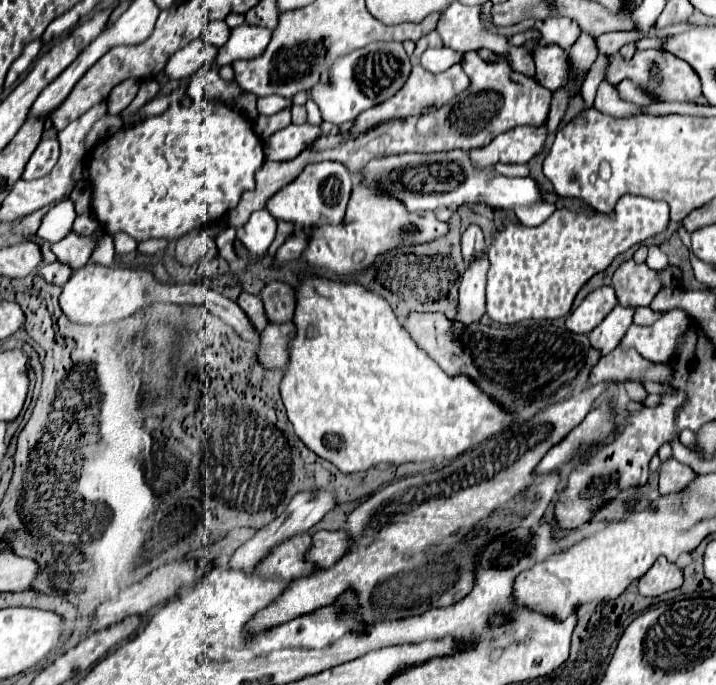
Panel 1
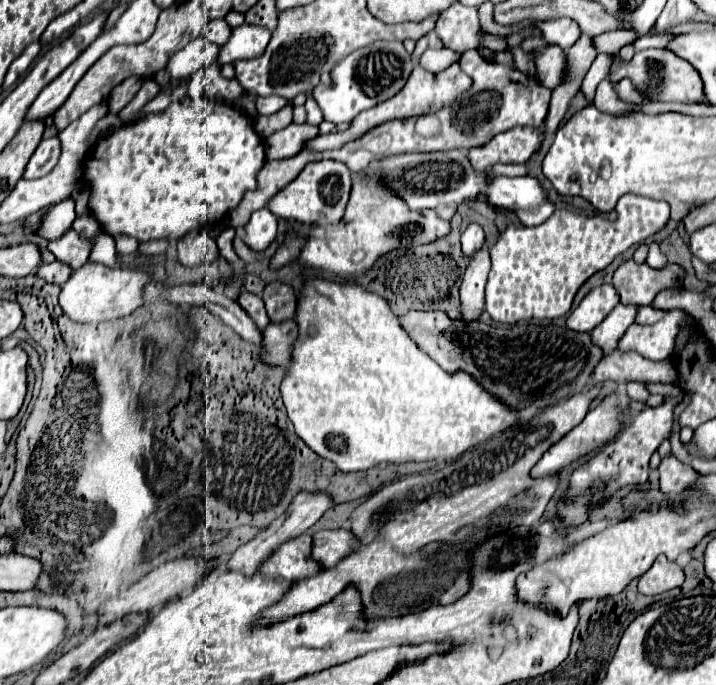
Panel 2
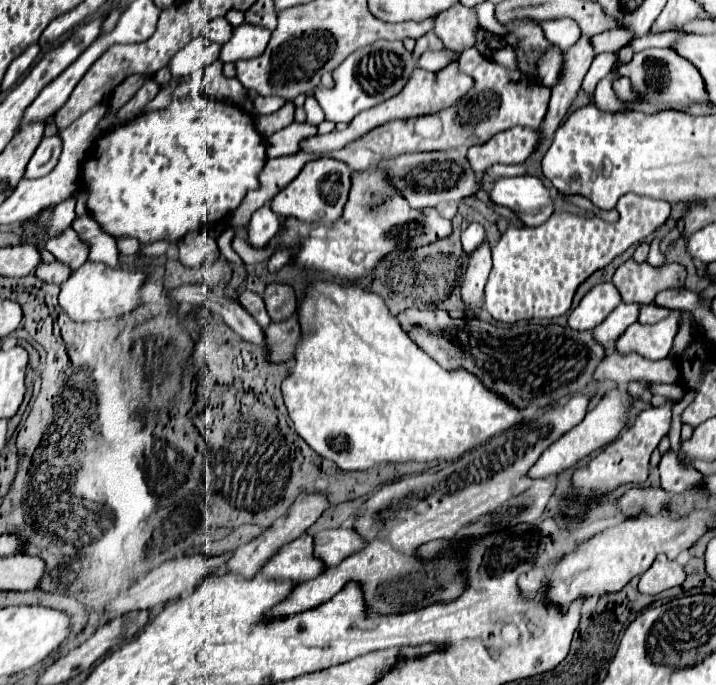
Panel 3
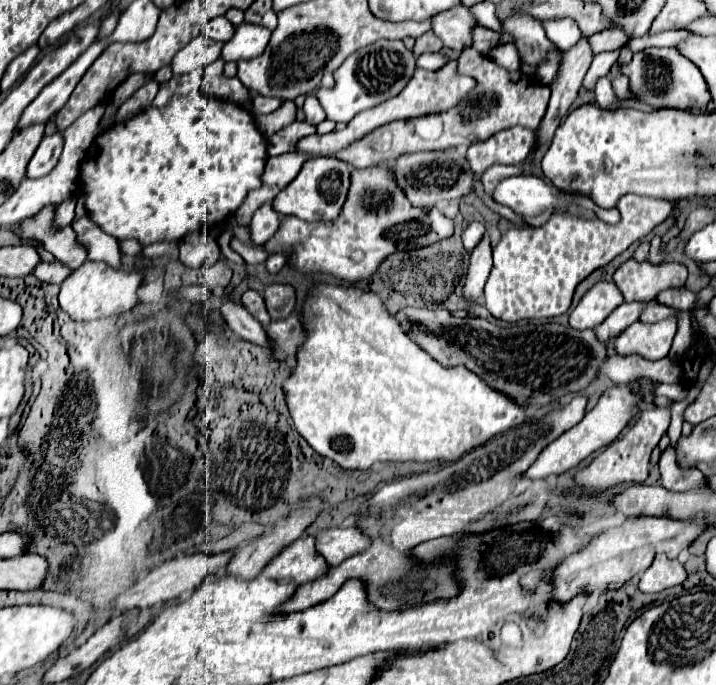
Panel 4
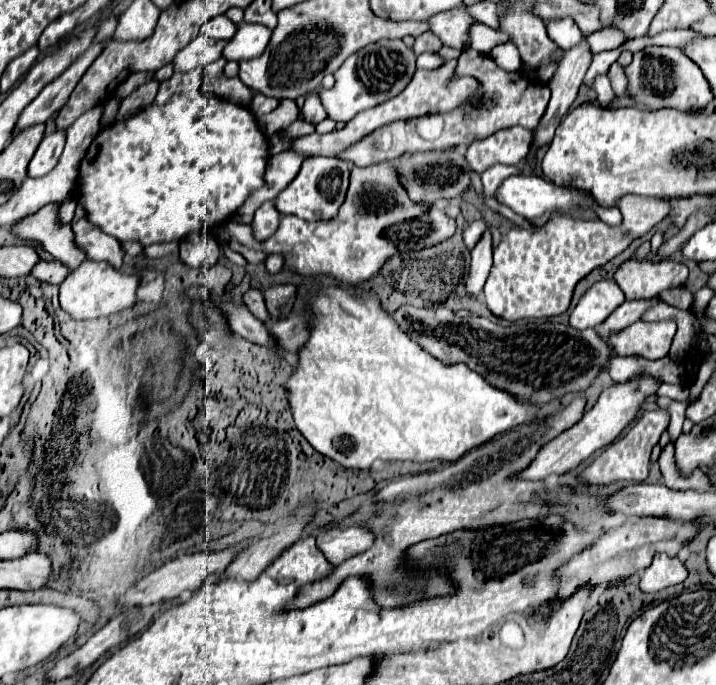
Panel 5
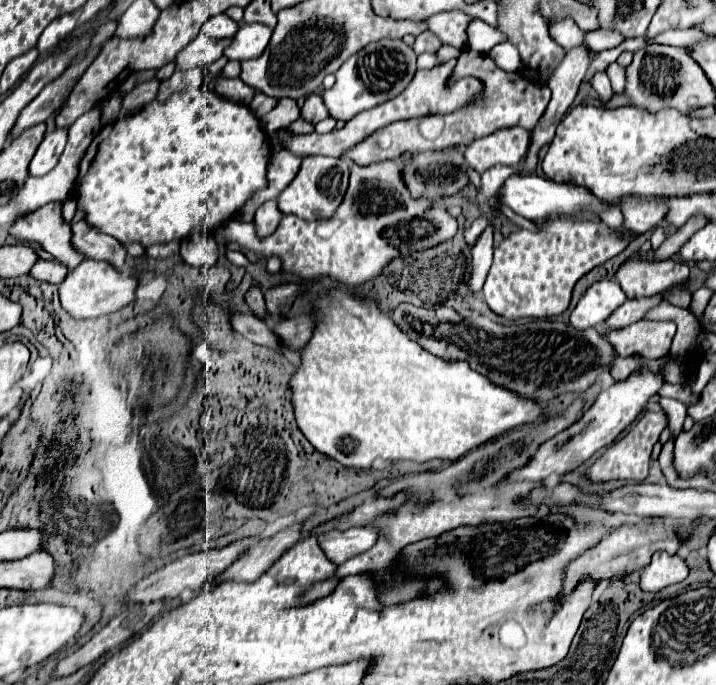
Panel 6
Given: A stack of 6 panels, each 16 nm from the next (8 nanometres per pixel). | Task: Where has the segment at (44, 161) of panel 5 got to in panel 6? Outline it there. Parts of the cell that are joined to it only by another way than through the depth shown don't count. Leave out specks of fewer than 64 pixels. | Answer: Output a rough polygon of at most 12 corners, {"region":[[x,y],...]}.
{"region":[[66,128],[46,134],[30,162],[28,174],[44,176],[56,166]]}

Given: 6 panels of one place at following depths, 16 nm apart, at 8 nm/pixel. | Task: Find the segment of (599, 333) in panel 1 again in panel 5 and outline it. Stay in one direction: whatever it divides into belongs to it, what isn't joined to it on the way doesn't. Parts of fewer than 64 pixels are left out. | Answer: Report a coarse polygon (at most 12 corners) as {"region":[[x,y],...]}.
{"region":[[658,298],[624,302],[596,328],[602,340],[638,322]]}

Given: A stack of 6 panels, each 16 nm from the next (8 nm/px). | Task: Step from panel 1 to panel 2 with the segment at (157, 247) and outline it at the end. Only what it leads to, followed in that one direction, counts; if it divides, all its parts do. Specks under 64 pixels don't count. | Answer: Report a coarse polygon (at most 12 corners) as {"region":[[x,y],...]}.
{"region":[[167,240],[140,243],[141,254],[153,256],[164,254]]}

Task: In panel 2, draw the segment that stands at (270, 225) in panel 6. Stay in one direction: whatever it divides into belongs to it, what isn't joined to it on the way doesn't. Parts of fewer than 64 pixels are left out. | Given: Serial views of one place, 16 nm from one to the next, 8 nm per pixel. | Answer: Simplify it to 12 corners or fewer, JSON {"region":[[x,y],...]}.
{"region":[[268,208],[252,214],[240,238],[260,254],[272,244],[278,230]]}

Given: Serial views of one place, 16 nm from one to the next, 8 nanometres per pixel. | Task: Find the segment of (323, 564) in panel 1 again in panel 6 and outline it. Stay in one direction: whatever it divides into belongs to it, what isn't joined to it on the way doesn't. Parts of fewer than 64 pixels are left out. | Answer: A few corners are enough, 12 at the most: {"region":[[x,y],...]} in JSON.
{"region":[[374,528],[332,530],[318,536],[322,552],[342,564],[374,546]]}

